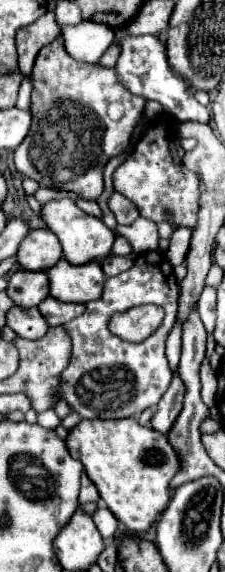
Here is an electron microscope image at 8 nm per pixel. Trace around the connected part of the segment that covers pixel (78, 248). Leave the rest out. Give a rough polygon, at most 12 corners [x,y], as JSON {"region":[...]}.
{"region":[[70,198],[42,204],[70,264],[104,260],[114,232]]}

